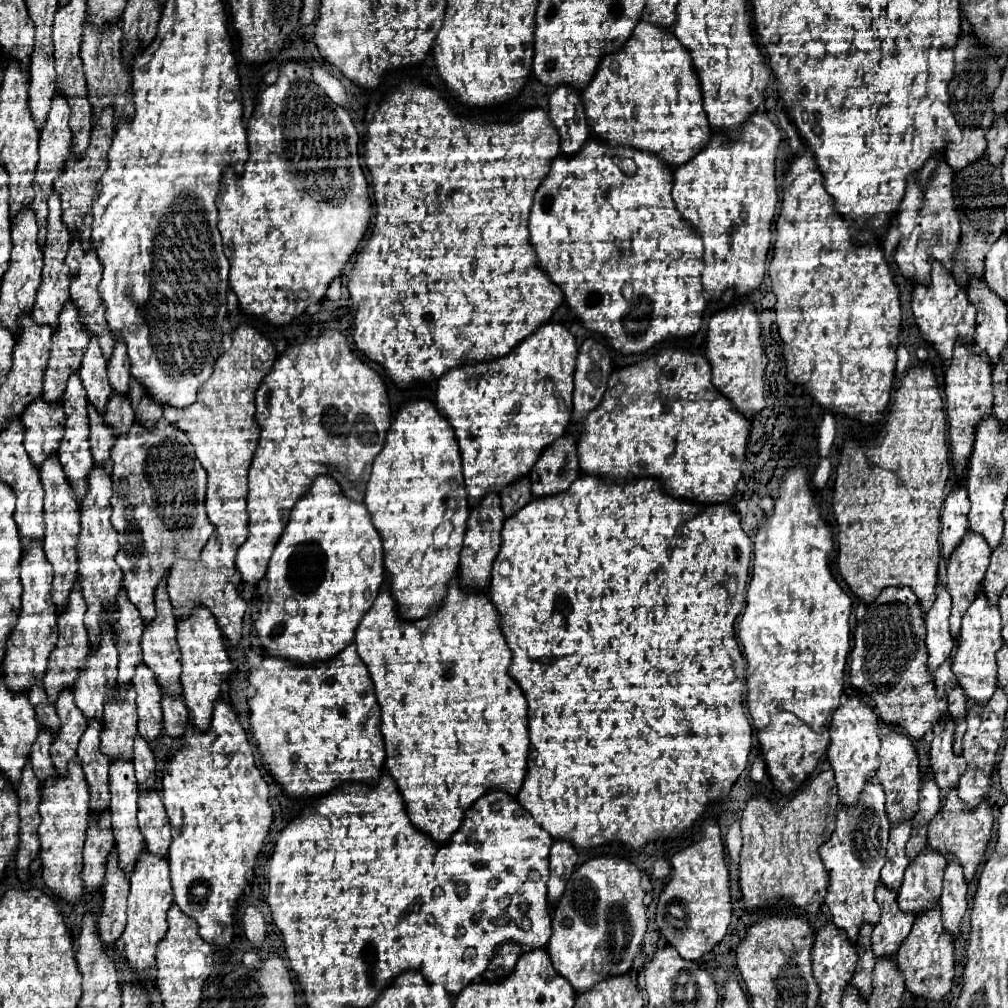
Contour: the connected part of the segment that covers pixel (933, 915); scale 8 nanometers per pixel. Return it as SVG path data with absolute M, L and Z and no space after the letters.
M940 907L928 909L916 917L916 923L908 939L902 943L900 951L896 953L896 965L904 975L906 989L914 997L926 1001L940 1001L950 993L954 983L954 945L952 945L952 935L948 935L942 927Z

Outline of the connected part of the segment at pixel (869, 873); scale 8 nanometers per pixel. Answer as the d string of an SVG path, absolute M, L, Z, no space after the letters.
M870 783L864 787L864 795L856 807L840 807L836 813L836 831L830 841L820 847L820 857L830 875L830 891L826 895L826 905L832 911L832 923L846 931L852 945L864 923L876 925L880 921L880 907L874 901L876 885L880 883L880 869L886 859L886 843L890 823L884 811L884 791L880 785Z

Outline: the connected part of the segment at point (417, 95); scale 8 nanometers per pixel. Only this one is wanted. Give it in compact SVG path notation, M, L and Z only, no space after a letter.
M402 79L402 85L390 91L380 105L376 119L368 125L368 141L366 141L366 167L372 177L374 201L376 201L376 221L372 227L372 235L368 237L364 249L358 253L352 273L348 275L348 291L354 309L354 345L362 351L370 361L380 363L388 377L400 387L408 389L412 383L432 383L438 381L448 371L468 365L492 361L502 355L508 355L512 347L516 347L524 337L532 335L540 325L552 319L552 313L564 301L564 295L554 283L550 283L548 275L536 265L536 251L530 245L528 233L528 213L534 201L534 193L548 175L548 167L556 153L560 153L560 141L556 129L550 125L544 109L532 109L520 113L514 121L506 123L490 123L484 115L474 117L458 117L452 113L450 105L438 95L438 91L424 87L416 79Z

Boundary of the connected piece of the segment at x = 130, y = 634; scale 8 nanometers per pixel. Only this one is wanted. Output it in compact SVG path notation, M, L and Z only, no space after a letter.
M124 591L118 599L118 623L116 623L116 647L120 653L118 663L118 685L130 685L134 677L134 669L142 663L140 637L144 631L144 623L140 623L140 615L128 599L124 599Z

